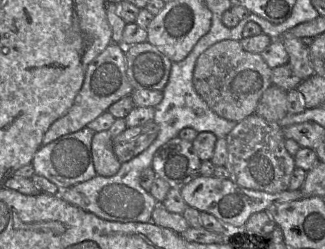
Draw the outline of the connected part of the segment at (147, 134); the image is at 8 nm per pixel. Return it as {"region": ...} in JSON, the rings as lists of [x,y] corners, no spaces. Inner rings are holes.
{"region":[[[153,121],[142,126],[127,128],[112,138],[113,152],[121,164],[126,163],[146,150],[158,134],[159,128]]]}

